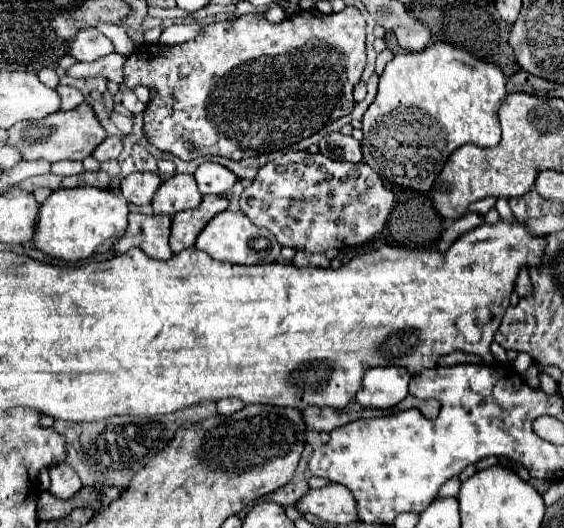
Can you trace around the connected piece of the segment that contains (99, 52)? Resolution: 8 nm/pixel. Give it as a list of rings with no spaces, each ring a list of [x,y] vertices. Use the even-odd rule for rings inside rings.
[[[89,28],[89,30],[81,30],[71,42],[69,42],[69,54],[73,58],[77,58],[79,62],[93,62],[101,56],[107,56],[115,52],[111,40],[101,34],[99,30],[95,28]]]

